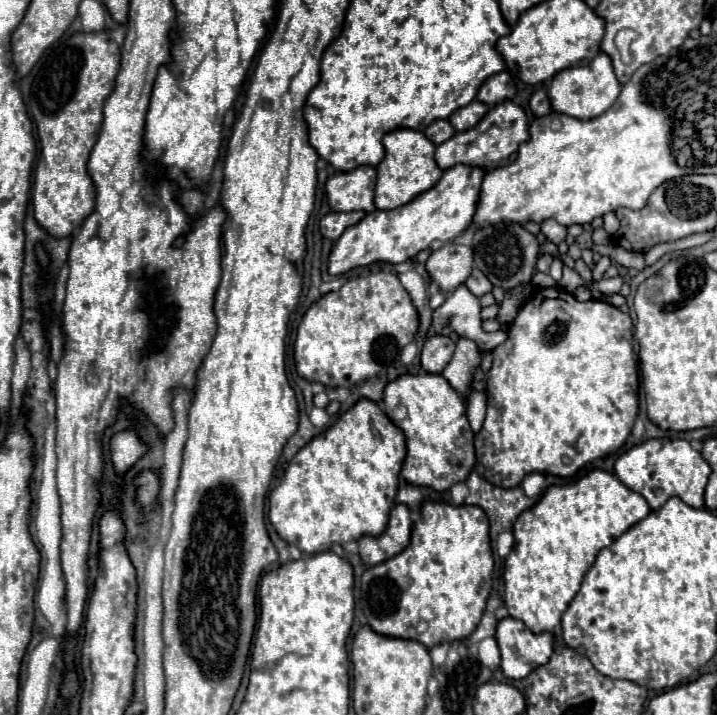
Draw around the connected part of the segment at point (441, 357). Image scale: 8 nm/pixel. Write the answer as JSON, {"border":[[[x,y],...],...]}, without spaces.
{"border":[[[432,336],[422,348],[422,368],[430,374],[440,374],[454,354],[456,344],[446,336]]]}

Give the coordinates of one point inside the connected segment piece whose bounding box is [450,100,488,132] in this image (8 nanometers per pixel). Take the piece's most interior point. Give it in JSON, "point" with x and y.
{"point":[464,118]}

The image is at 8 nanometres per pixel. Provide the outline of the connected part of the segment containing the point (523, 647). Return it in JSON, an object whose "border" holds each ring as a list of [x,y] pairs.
{"border":[[[504,618],[498,622],[496,642],[502,654],[502,672],[510,680],[526,678],[532,670],[544,666],[554,650],[552,634],[534,634],[516,618]]]}

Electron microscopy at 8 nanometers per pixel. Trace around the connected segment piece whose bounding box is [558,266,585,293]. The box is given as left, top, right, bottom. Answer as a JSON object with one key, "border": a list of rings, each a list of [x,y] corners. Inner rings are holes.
{"border":[[[567,266],[563,267],[563,275],[561,280],[558,282],[559,287],[564,289],[569,293],[574,293],[574,291],[580,286],[584,286],[585,283],[580,275],[574,270]]]}

